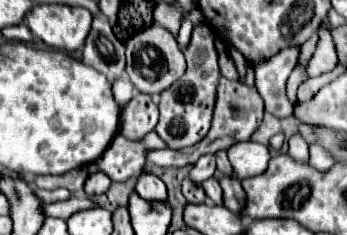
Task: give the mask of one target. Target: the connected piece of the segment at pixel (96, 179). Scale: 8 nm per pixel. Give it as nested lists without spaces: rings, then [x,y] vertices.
[[[95,172],[85,180],[85,192],[87,194],[105,194],[111,186],[111,178],[105,172]]]

